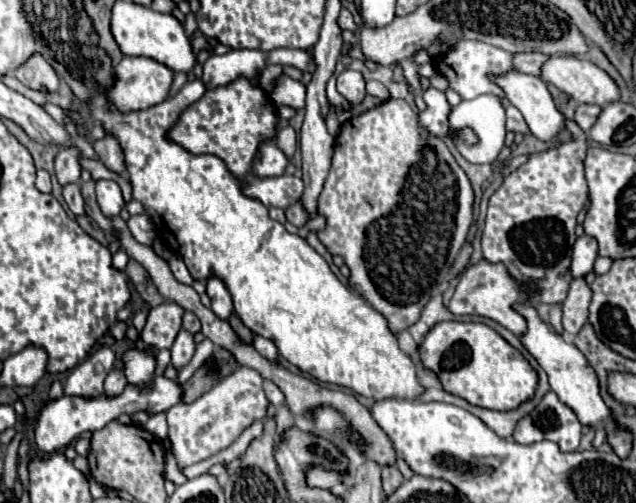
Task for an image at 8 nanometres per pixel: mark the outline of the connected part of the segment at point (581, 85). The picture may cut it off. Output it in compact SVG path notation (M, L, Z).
M564 55L548 57L542 63L542 79L570 95L576 103L596 103L604 107L620 99L610 75L588 59Z

